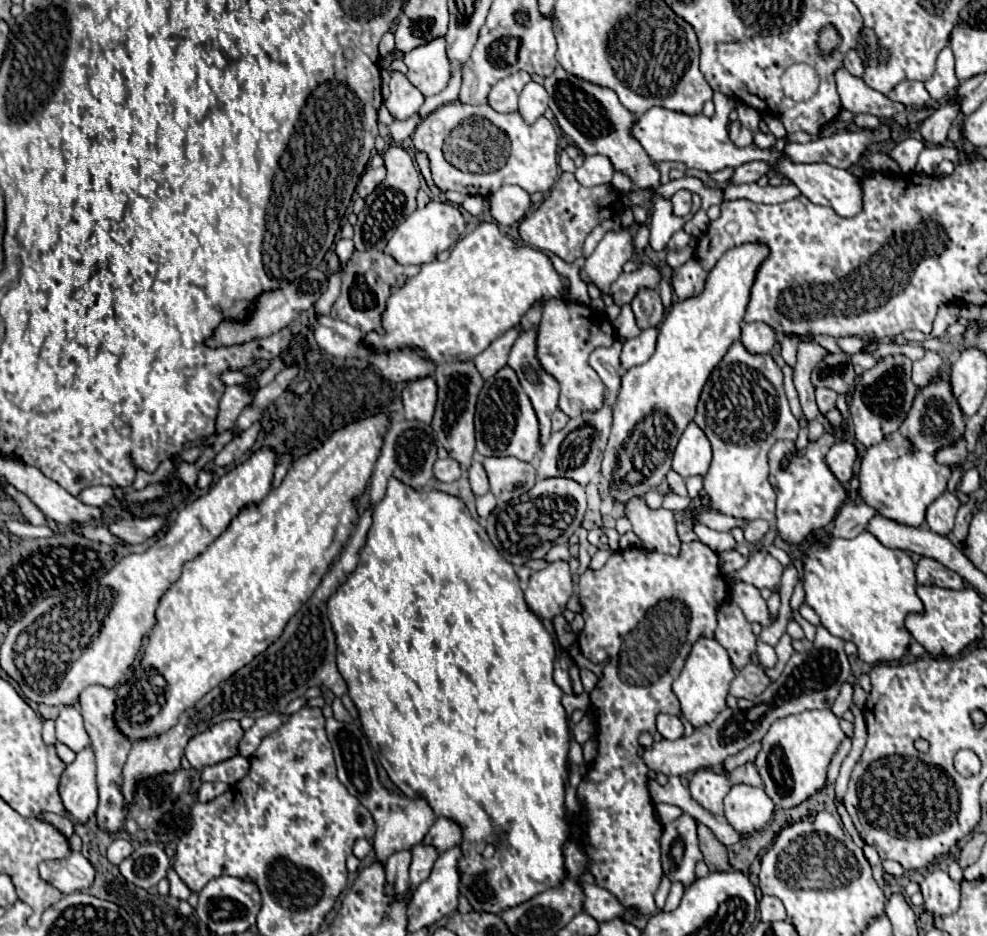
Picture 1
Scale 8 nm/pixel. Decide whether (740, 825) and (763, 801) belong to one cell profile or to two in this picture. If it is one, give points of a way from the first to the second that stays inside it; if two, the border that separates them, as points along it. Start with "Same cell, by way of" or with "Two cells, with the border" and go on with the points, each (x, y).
Same cell, by way of (754, 814)

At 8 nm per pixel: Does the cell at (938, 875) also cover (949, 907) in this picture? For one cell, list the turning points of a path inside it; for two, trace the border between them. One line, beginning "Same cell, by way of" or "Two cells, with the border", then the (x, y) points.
Same cell, by way of (947, 891)

